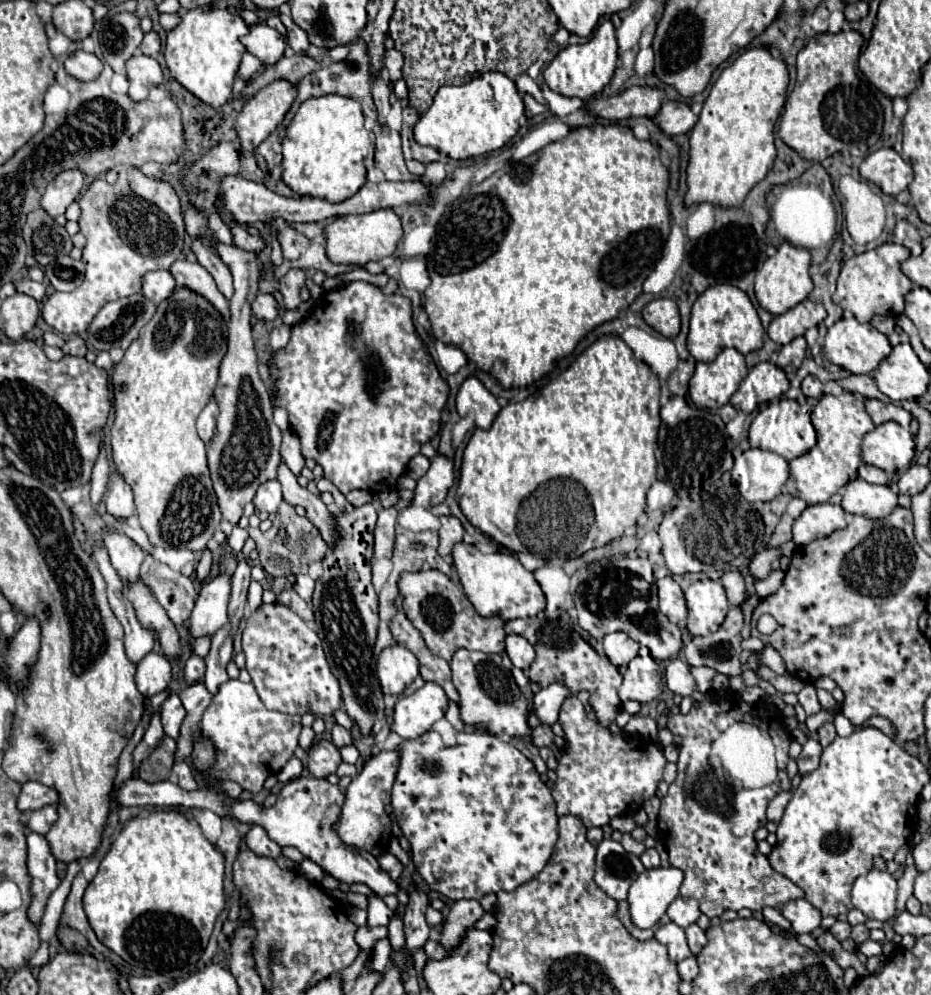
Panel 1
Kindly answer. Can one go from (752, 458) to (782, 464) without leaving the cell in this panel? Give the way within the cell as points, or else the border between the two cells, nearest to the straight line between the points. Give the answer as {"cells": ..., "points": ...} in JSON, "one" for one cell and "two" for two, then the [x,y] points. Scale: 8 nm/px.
{"cells":"one","points":[[772,460]]}

